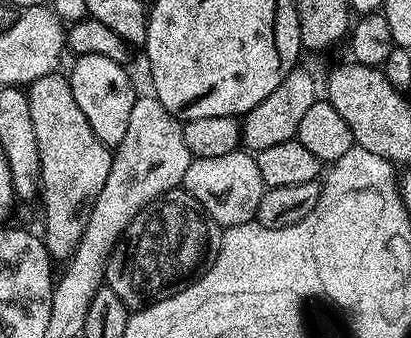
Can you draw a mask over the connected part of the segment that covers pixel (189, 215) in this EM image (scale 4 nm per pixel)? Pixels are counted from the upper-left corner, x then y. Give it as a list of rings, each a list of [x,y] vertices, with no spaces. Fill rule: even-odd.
[[[166,192],[145,206],[123,231],[107,263],[105,284],[120,296],[128,309],[138,310],[149,302],[185,290],[211,267],[216,251],[217,232],[211,217],[188,192]]]

